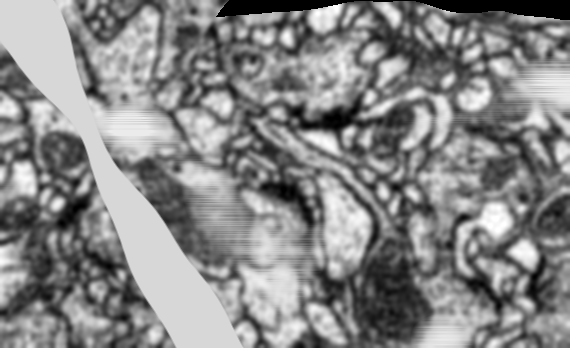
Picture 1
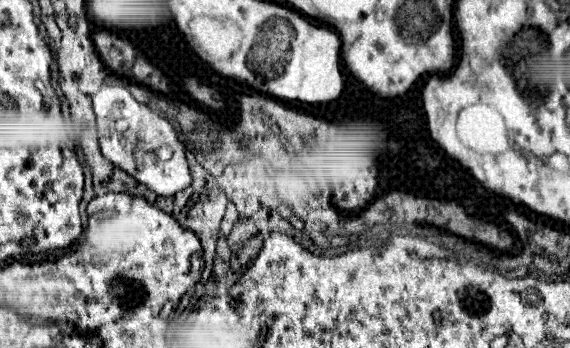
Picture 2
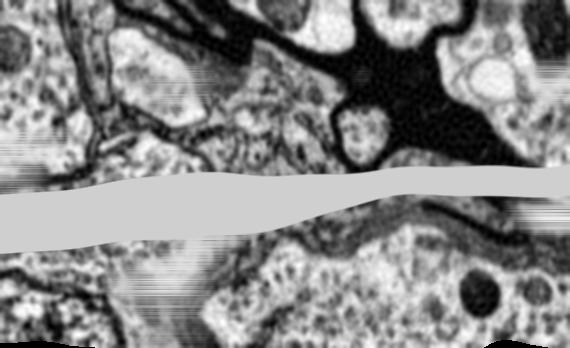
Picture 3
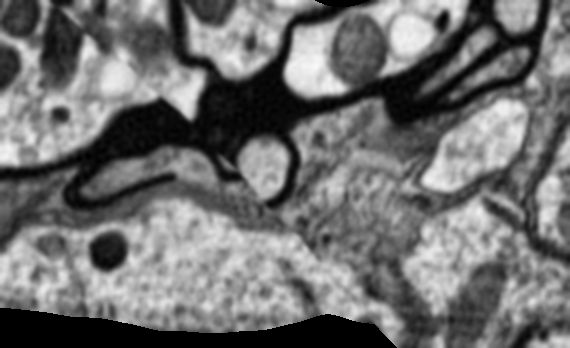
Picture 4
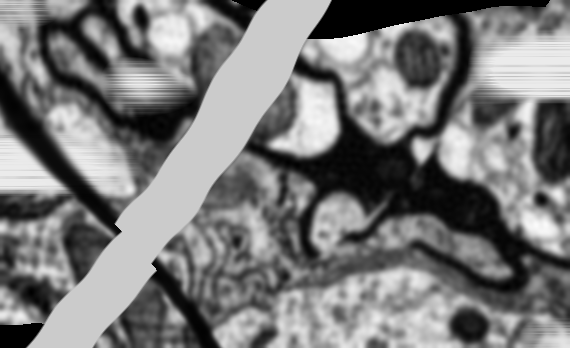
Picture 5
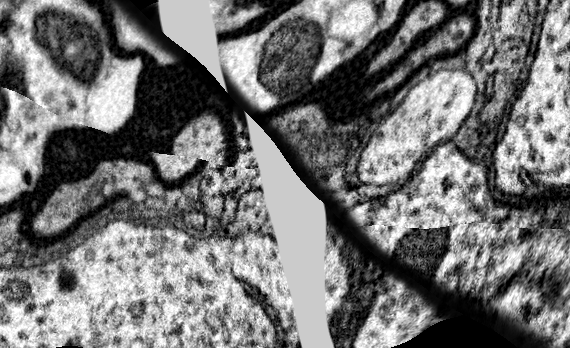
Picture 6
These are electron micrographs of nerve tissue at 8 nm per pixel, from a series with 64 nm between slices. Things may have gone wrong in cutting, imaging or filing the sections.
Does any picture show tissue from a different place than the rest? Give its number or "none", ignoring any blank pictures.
1

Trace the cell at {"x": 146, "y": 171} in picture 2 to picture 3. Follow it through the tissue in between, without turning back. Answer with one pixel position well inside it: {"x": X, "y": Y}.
{"x": 143, "y": 74}

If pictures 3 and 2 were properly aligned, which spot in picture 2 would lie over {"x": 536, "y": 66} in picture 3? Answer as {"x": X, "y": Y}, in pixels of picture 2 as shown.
{"x": 524, "y": 114}

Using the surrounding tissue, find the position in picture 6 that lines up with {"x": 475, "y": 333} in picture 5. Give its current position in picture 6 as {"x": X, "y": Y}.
{"x": 60, "y": 289}

